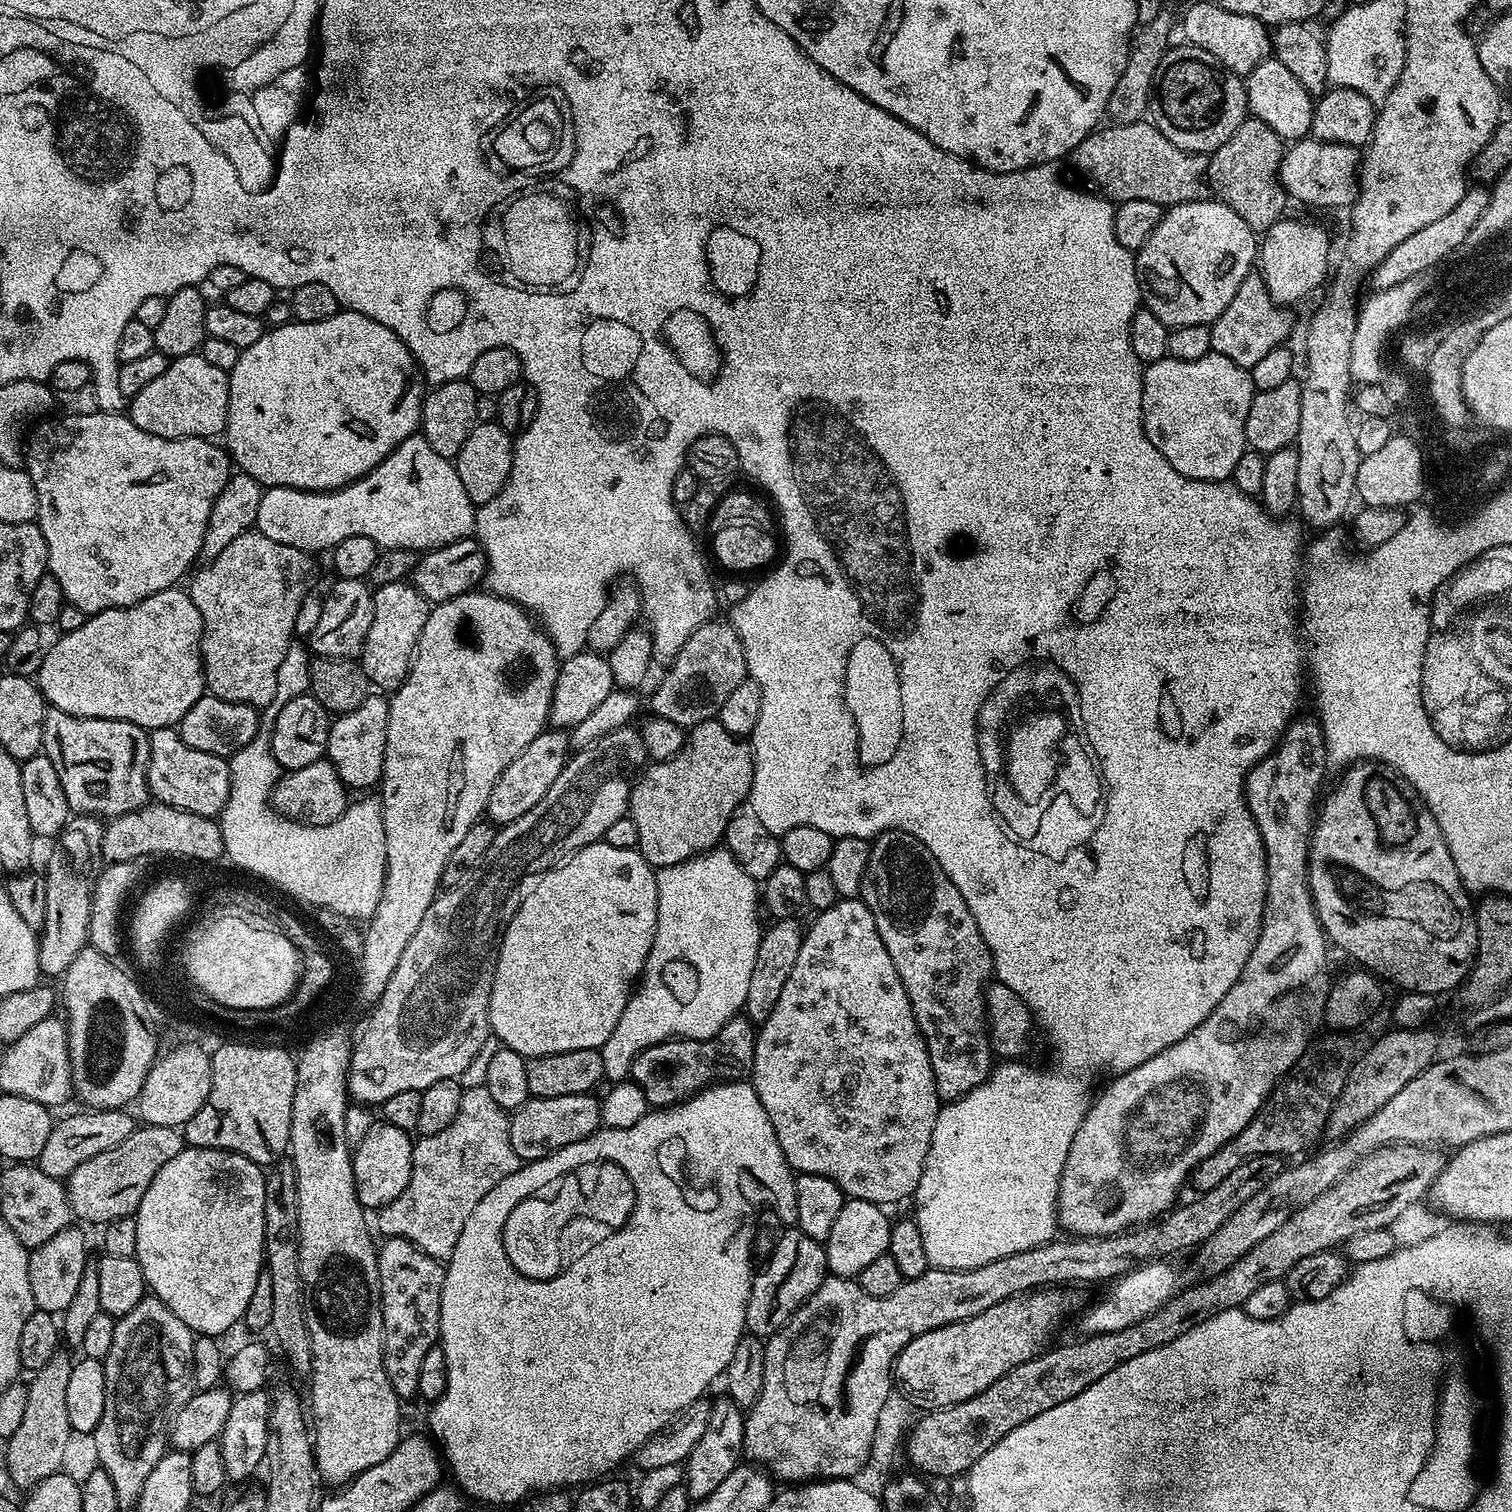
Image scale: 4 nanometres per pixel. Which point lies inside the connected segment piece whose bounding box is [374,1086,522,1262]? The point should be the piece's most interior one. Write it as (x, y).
(452, 1171)

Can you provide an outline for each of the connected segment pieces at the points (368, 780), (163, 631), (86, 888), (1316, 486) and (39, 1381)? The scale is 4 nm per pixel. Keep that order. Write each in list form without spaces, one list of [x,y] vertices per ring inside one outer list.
[[[369,694],[358,706],[358,710],[350,710],[337,715],[328,725],[327,760],[335,766],[342,782],[349,789],[372,788],[375,789],[384,779],[384,763],[386,762],[386,726],[388,725],[388,700],[385,697]]]
[[[167,588],[129,608],[111,608],[89,615],[78,630],[63,633],[61,640],[45,651],[38,673],[38,687],[45,701],[71,716],[134,722],[134,726],[145,730],[179,725],[186,710],[206,692],[204,664],[200,660],[202,614],[198,614],[191,595],[182,589]]]
[[[73,815],[58,837],[64,856],[50,857],[48,869],[43,869],[42,875],[46,882],[46,918],[43,926],[38,929],[38,962],[45,977],[63,977],[70,962],[78,958],[83,948],[89,947],[92,885],[96,882],[98,869],[102,864],[100,847],[104,825],[105,821],[95,816]]]
[[[1344,284],[1341,288],[1332,289],[1328,297],[1324,300],[1324,305],[1317,310],[1312,316],[1312,321],[1308,324],[1308,337],[1304,340],[1304,352],[1308,355],[1308,373],[1305,374],[1304,380],[1300,384],[1300,393],[1302,394],[1302,418],[1298,422],[1298,434],[1294,441],[1294,447],[1298,454],[1298,490],[1296,491],[1296,498],[1298,501],[1298,512],[1300,508],[1299,519],[1303,521],[1305,525],[1309,524],[1312,528],[1320,528],[1316,530],[1328,530],[1344,516],[1344,511],[1351,506],[1352,500],[1356,496],[1356,479],[1358,478],[1358,466],[1361,462],[1360,451],[1356,445],[1356,433],[1354,431],[1354,420],[1353,417],[1348,417],[1348,402],[1350,406],[1350,396],[1348,400],[1348,387],[1354,384],[1352,379],[1352,371],[1350,370],[1350,350],[1352,349],[1352,342],[1354,336],[1354,330],[1356,329],[1356,318],[1358,315],[1358,299],[1356,300],[1356,294],[1352,290],[1351,286]]]
[[[61,1350],[42,1366],[42,1370],[31,1373],[27,1381],[26,1410],[22,1413],[22,1423],[18,1430],[6,1441],[8,1448],[8,1476],[16,1488],[31,1490],[38,1486],[50,1474],[65,1467],[64,1455],[68,1452],[68,1443],[74,1439],[70,1426],[70,1414],[66,1414],[66,1386],[70,1383],[70,1370],[74,1363],[67,1351]]]

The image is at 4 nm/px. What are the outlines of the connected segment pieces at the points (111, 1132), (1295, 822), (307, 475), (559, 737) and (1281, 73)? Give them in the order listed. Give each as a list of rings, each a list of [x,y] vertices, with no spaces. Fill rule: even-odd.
[[[102,1108],[99,1110],[80,1110],[73,1116],[64,1116],[55,1121],[50,1130],[50,1138],[46,1146],[42,1146],[42,1154],[38,1158],[38,1167],[50,1178],[63,1181],[86,1158],[94,1158],[94,1154],[102,1154],[130,1138],[130,1134],[138,1127],[133,1113],[119,1108]],[[132,1116],[133,1120],[132,1121]]]
[[[1297,715],[1284,729],[1284,733],[1281,734],[1280,740],[1272,749],[1271,754],[1263,756],[1244,778],[1244,800],[1248,803],[1250,814],[1258,826],[1266,854],[1266,890],[1264,891],[1264,909],[1260,915],[1258,938],[1240,970],[1240,977],[1214,1006],[1214,1010],[1210,1010],[1210,1014],[1201,1024],[1194,1026],[1188,1034],[1166,1046],[1164,1050],[1154,1054],[1146,1062],[1133,1068],[1125,1068],[1119,1074],[1113,1075],[1116,1077],[1097,1094],[1096,1101],[1093,1104],[1091,1101],[1087,1105],[1084,1117],[1069,1142],[1069,1150],[1065,1154],[1055,1192],[1055,1219],[1063,1231],[1064,1228],[1068,1231],[1065,1233],[1079,1234],[1080,1236],[1111,1236],[1123,1233],[1133,1226],[1143,1225],[1145,1222],[1167,1213],[1177,1203],[1176,1195],[1179,1194],[1180,1187],[1186,1184],[1186,1181],[1191,1177],[1192,1170],[1197,1168],[1206,1157],[1220,1151],[1226,1142],[1230,1142],[1255,1118],[1260,1107],[1272,1093],[1272,1089],[1280,1083],[1283,1077],[1288,1075],[1288,1071],[1296,1065],[1298,1058],[1308,1047],[1310,1043],[1308,1032],[1314,1031],[1319,1024],[1321,1026],[1324,1020],[1324,1007],[1327,1004],[1330,987],[1330,978],[1328,980],[1330,941],[1324,934],[1320,919],[1316,917],[1316,911],[1312,905],[1312,895],[1308,889],[1308,841],[1310,829],[1314,823],[1314,807],[1317,805],[1318,795],[1322,790],[1320,783],[1324,780],[1324,767],[1329,767],[1330,757],[1328,755],[1328,743],[1324,740],[1324,728],[1320,725],[1319,719],[1315,715],[1299,716]]]
[[[341,310],[335,316],[306,322],[284,324],[281,328],[269,327],[254,346],[241,351],[238,362],[228,373],[228,427],[226,451],[241,472],[250,474],[264,488],[301,488],[307,492],[330,492],[333,488],[344,488],[354,480],[359,480],[374,466],[383,462],[402,441],[417,435],[420,426],[420,411],[424,405],[426,381],[420,366],[413,358],[410,349],[394,334],[394,330],[386,330],[382,322],[374,322],[374,318],[366,318],[366,314]]]
[[[545,730],[498,774],[498,782],[494,782],[494,790],[490,790],[490,798],[486,809],[486,816],[493,825],[503,826],[522,818],[526,810],[538,806],[542,802],[542,797],[546,795],[546,790],[554,786],[554,778],[562,774],[565,764],[570,759],[570,736],[564,730]]]
[[[1269,58],[1258,66],[1254,66],[1252,73],[1244,80],[1244,89],[1251,119],[1266,122],[1266,126],[1270,126],[1270,130],[1274,130],[1274,134],[1278,134],[1281,140],[1295,142],[1305,139],[1311,133],[1312,119],[1316,109],[1314,97],[1311,92],[1306,90],[1306,86],[1302,86],[1302,82],[1298,82],[1298,78],[1294,78],[1294,74],[1290,74],[1290,70],[1286,70],[1286,66],[1282,66],[1282,62]]]

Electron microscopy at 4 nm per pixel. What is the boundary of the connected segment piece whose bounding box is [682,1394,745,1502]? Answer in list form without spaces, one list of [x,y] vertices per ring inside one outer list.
[[[720,1394],[717,1400],[711,1401],[710,1422],[702,1433],[702,1438],[690,1450],[682,1472],[686,1477],[689,1501],[695,1502],[714,1494],[724,1481],[730,1470],[734,1470],[742,1462],[744,1456],[744,1417],[745,1413],[727,1394]]]

